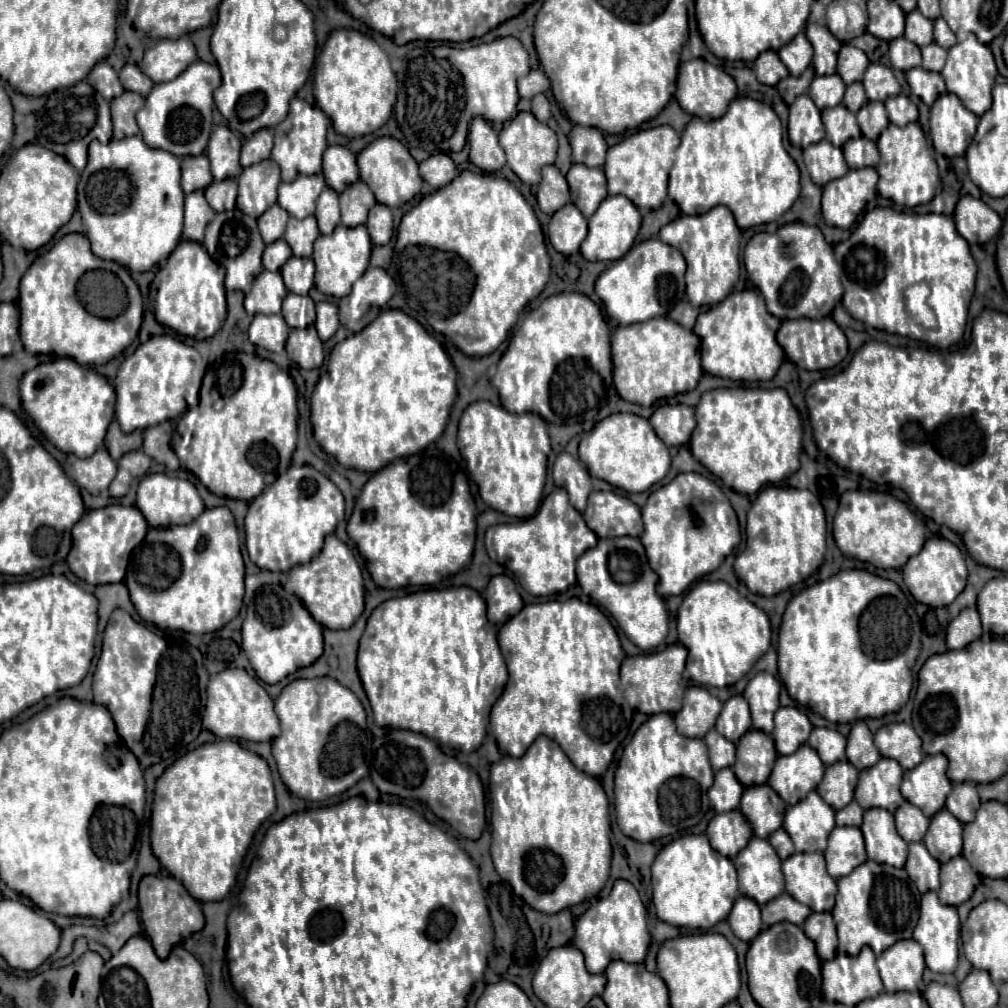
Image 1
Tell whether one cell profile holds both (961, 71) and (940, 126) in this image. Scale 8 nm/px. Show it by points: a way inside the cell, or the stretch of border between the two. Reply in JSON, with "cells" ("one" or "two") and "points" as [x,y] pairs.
{"cells":"two","points":[[946,91],[956,94],[963,101],[964,107],[971,109],[971,112],[974,112],[979,117]]}

